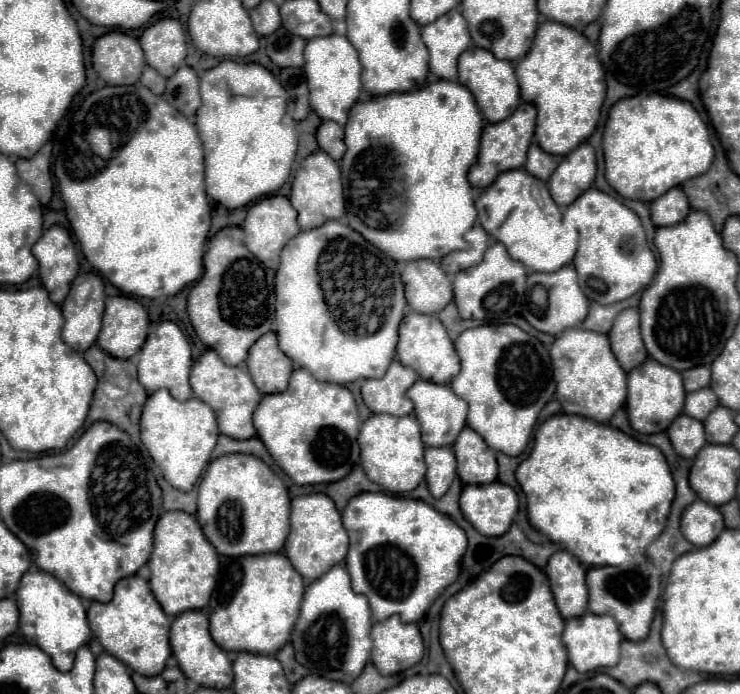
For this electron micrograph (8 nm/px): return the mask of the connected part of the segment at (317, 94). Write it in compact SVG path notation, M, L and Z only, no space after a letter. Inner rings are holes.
M331 34L307 40L305 46L305 66L303 72L307 76L307 86L311 92L311 108L317 112L321 120L333 120L341 126L347 124L347 116L351 106L359 100L361 94L361 64L355 46L345 36Z

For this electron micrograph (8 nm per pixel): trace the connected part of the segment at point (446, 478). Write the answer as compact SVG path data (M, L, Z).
M425 448L427 486L433 498L441 498L455 478L455 456L451 448Z

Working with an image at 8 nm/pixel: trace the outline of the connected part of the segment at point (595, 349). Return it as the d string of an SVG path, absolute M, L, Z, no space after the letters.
M567 328L553 342L551 364L553 380L557 382L555 396L561 402L563 412L607 422L625 404L627 374L611 354L609 338L605 334L585 328Z

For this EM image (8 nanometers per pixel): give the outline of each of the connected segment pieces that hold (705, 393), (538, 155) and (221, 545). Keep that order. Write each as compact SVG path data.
M701 388L687 394L683 412L695 420L703 420L715 406L719 406L715 392L711 388Z
M533 142L533 144L529 146L527 162L525 162L525 166L523 166L523 168L525 168L531 176L535 176L535 178L539 178L539 180L547 182L547 180L549 180L549 176L553 174L553 170L555 170L555 166L557 166L557 164L559 164L557 156L543 152L543 150Z
M225 454L209 464L199 484L199 508L195 518L207 540L223 556L279 552L283 550L289 530L289 494L283 480L261 458L253 454Z

